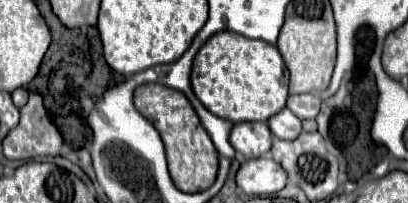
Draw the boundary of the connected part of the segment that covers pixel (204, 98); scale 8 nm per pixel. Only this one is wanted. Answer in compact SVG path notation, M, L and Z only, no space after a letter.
M237 32L213 34L197 52L191 70L191 88L201 104L229 122L267 122L287 100L289 72L277 46L249 40Z

